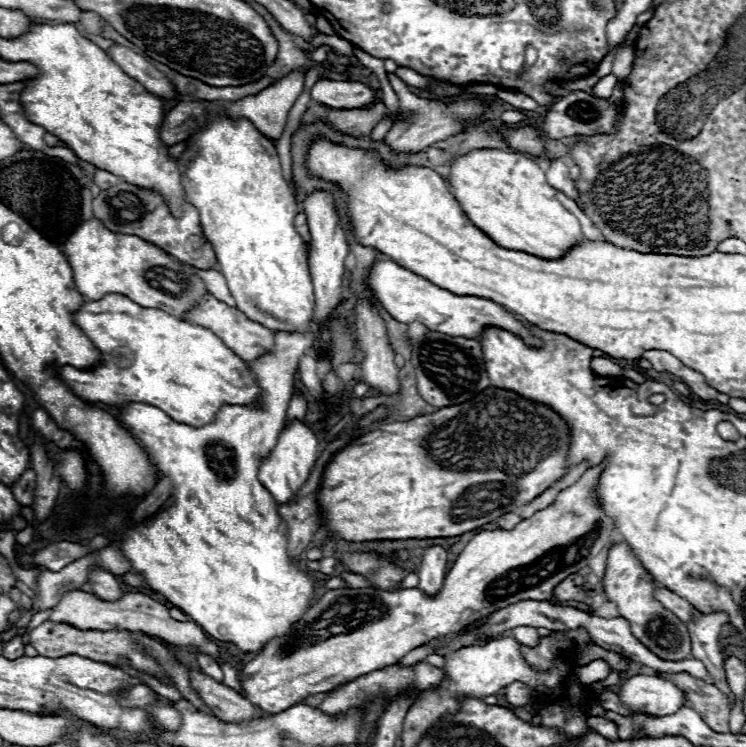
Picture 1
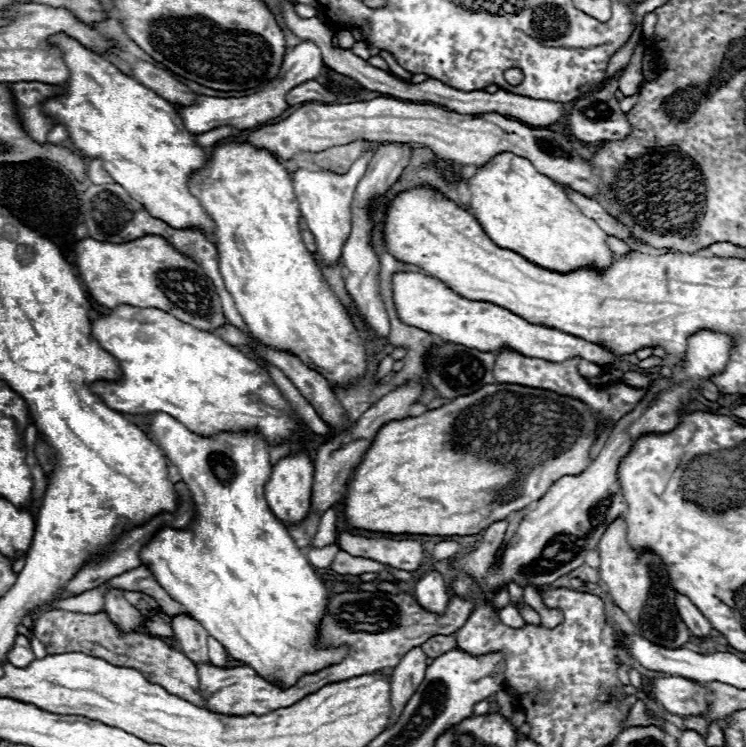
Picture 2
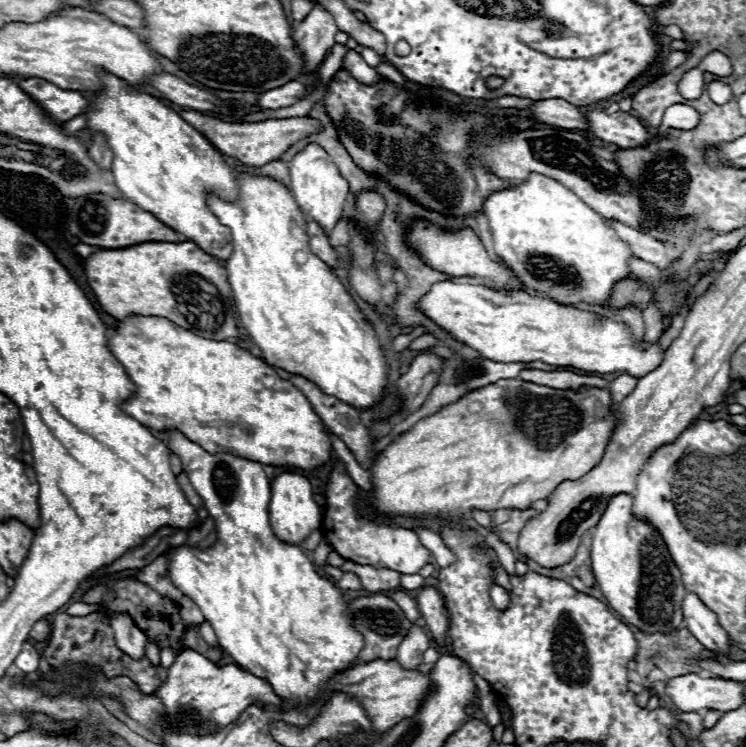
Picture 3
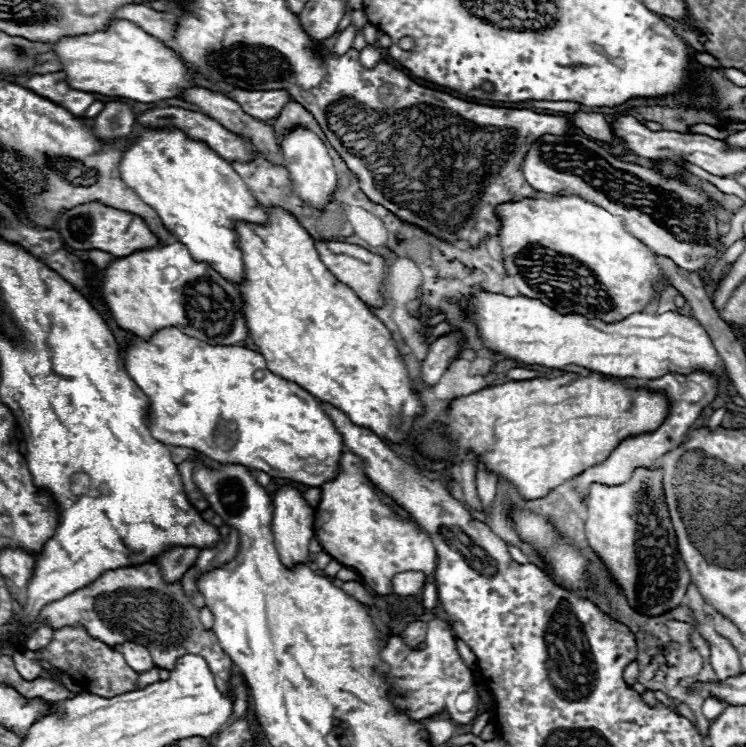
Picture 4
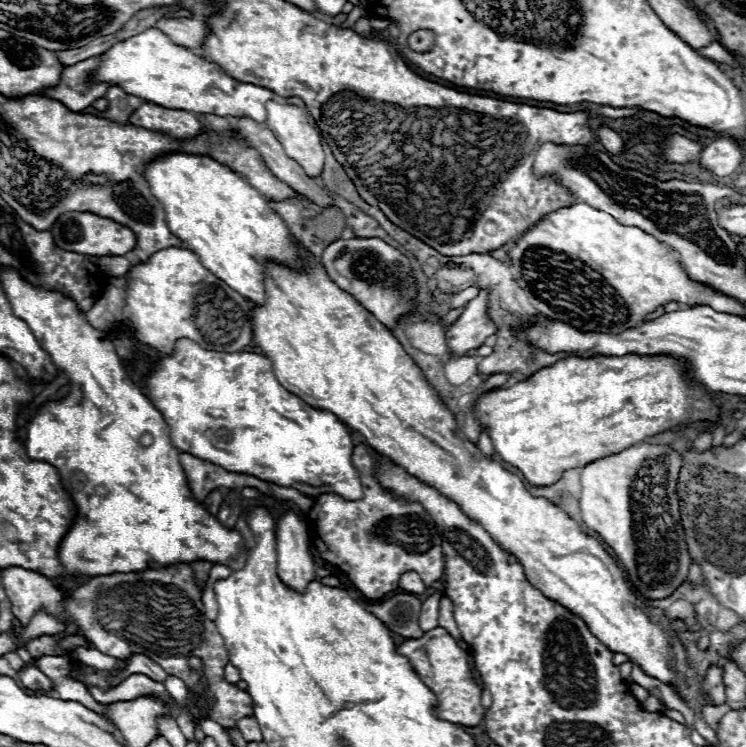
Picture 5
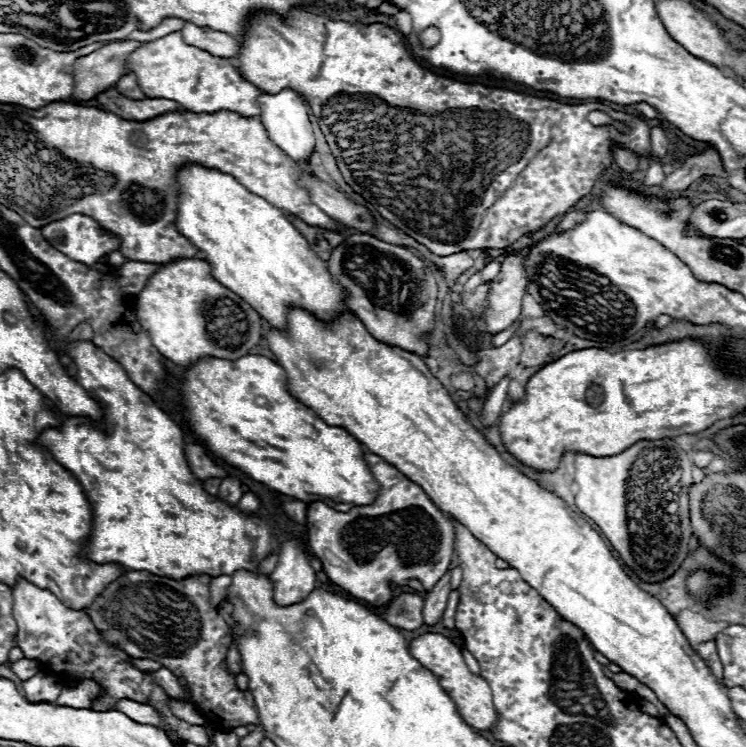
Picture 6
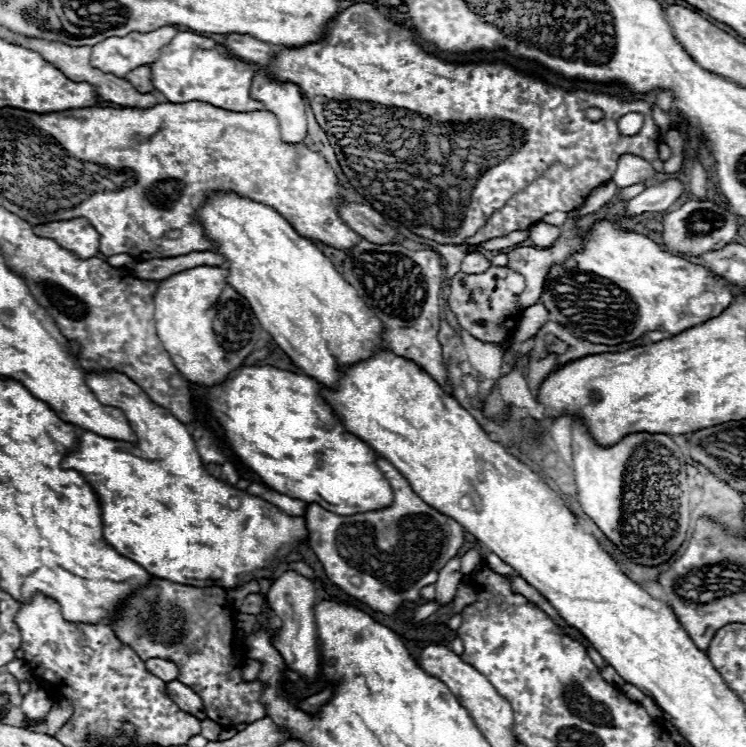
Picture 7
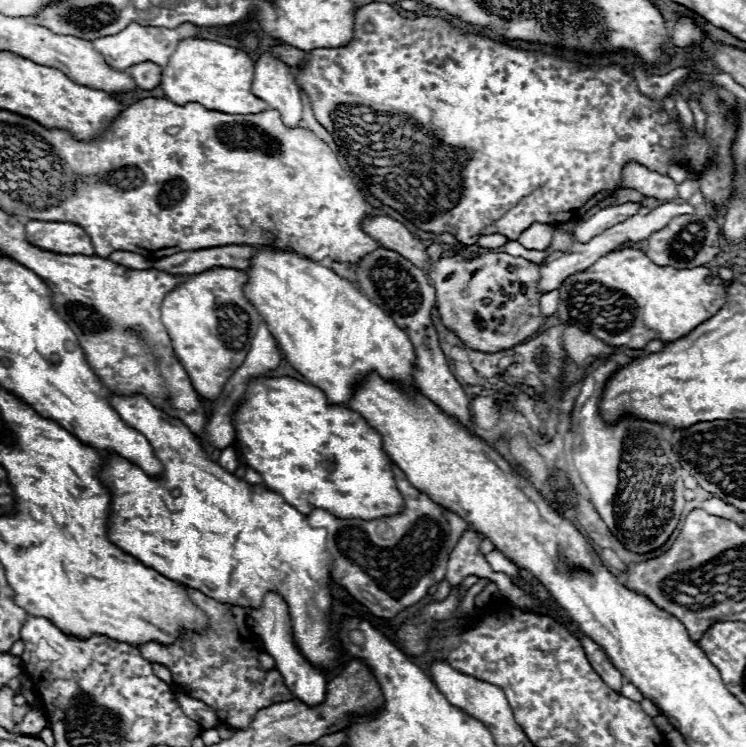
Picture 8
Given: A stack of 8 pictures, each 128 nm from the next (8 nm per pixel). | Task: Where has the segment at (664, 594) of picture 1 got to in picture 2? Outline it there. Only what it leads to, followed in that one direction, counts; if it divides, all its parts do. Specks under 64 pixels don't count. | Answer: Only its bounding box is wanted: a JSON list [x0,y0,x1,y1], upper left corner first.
[676,594,712,638]

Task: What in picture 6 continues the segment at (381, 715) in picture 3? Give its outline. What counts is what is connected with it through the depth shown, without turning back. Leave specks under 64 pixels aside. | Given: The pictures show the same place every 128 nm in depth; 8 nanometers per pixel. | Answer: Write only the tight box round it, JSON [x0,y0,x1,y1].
[410,634,498,730]

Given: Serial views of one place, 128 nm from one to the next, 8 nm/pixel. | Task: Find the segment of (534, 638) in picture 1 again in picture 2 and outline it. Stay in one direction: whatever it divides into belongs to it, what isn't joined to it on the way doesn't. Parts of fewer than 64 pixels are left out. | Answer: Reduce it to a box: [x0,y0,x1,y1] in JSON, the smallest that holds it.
[498,604,524,628]

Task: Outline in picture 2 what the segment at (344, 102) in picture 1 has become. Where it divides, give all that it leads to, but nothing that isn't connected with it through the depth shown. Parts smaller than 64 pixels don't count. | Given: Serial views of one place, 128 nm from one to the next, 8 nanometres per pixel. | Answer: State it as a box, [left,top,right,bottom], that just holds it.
[286,80,336,106]

